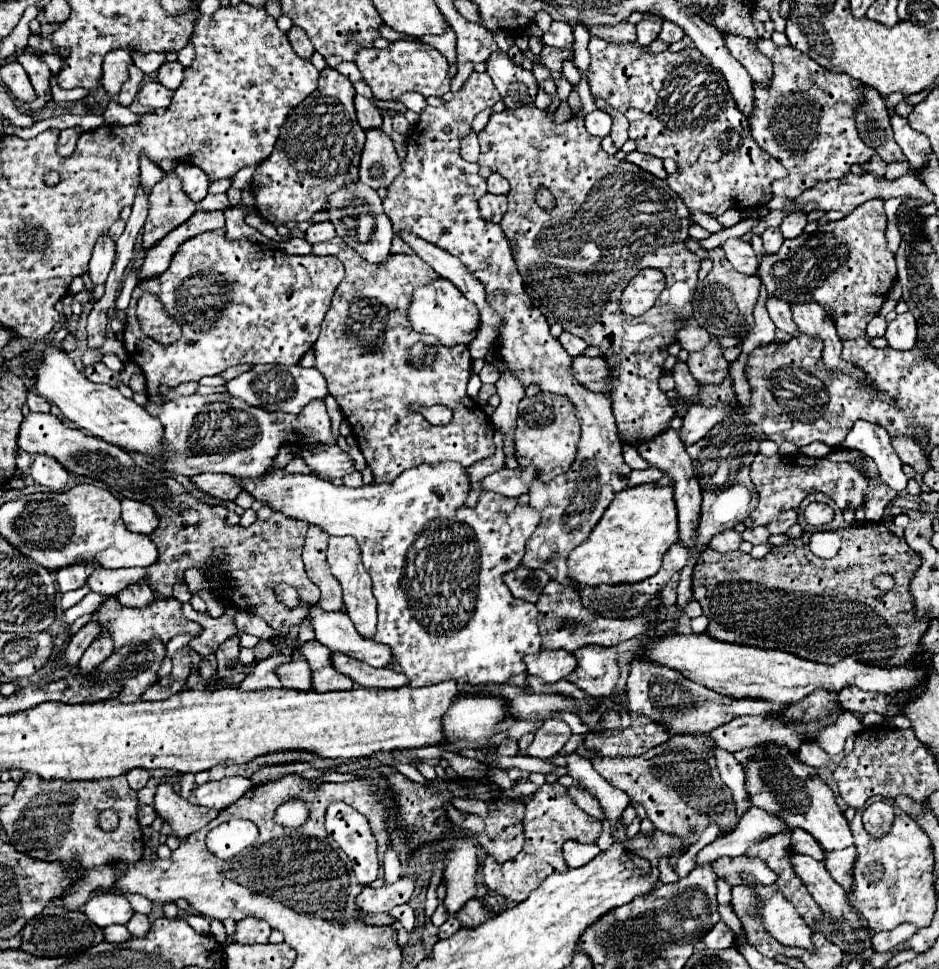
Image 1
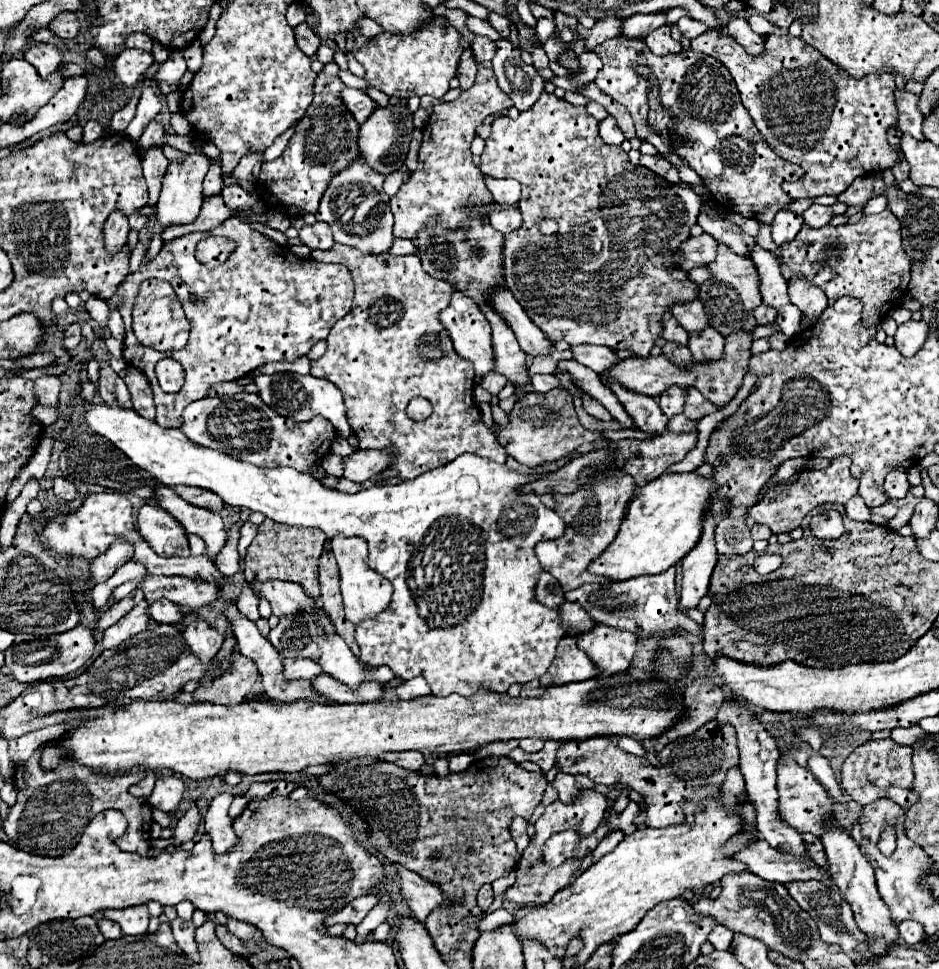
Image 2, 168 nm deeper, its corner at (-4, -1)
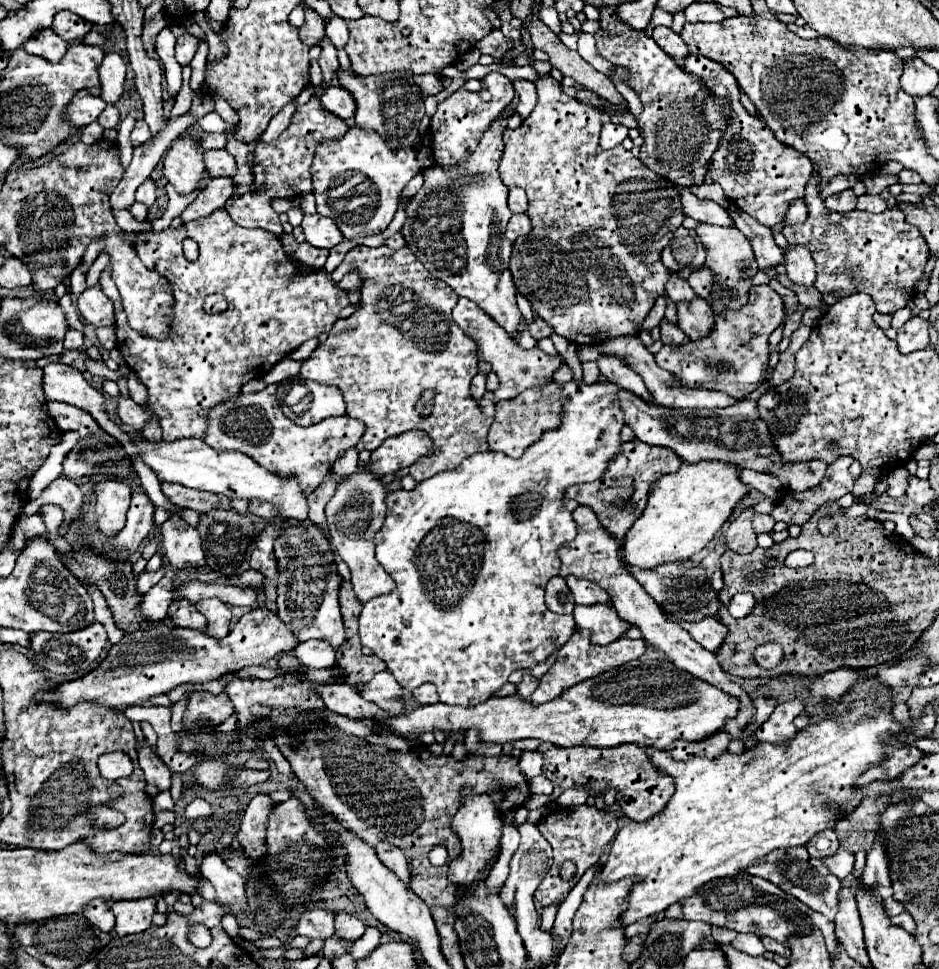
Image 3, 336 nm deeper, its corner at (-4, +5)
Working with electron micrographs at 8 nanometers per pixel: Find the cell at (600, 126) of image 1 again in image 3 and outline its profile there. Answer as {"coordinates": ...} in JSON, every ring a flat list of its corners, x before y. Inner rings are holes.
{"coordinates":[[606,122,602,126,602,134,600,134,600,146,604,150,610,150,618,144,624,142,624,138,628,136,628,128,620,126,620,124,612,124,612,122]]}

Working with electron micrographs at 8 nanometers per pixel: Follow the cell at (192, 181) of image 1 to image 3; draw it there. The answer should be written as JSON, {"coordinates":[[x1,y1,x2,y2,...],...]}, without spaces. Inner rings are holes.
{"coordinates":[[206,150,204,162,206,162,206,170,210,172,212,178,236,174,236,160,228,150]]}

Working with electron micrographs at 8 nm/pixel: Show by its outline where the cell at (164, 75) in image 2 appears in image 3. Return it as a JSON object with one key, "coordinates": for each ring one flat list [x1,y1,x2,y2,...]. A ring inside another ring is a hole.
{"coordinates":[[186,32,186,34,182,34,182,36,176,38,176,60,182,66,190,64,190,60,196,54,196,50,198,50,198,38,194,38,192,34]]}

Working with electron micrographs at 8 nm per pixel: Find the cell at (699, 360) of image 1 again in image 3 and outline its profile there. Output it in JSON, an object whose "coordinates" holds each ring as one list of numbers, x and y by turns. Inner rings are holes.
{"coordinates":[[704,298,678,302,678,326,692,340,704,338,712,328,712,308]]}

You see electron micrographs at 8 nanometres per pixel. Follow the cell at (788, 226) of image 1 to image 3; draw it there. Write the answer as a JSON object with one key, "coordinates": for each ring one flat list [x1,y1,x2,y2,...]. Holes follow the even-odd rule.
{"coordinates":[[848,188,840,194,834,194,834,196,828,196,826,198,826,206,834,212,848,212,848,210,854,210,856,208,856,194]]}

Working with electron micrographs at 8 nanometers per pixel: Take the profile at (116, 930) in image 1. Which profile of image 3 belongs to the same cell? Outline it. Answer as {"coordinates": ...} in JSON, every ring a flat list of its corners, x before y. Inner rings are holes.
{"coordinates":[[92,900,88,904,88,908,82,910,84,918,88,922,92,922,96,928,100,928,102,932,112,932,114,928,114,916,112,916,112,910,110,910,110,902,106,900]]}

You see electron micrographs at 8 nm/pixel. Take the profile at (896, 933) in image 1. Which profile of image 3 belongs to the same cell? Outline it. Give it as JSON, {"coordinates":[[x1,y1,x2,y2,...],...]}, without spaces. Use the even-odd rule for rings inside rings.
{"coordinates":[[902,912,902,914,894,916,894,918,890,918,890,924,904,928,908,934,914,934,914,930,916,930,914,920,912,920,912,916,908,916,908,912]]}

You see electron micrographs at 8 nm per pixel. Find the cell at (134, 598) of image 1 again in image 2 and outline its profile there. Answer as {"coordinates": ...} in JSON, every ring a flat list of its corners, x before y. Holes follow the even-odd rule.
{"coordinates":[[162,598,162,600,156,600,156,602,148,604,148,614,150,614,152,620,156,620,160,624,176,624,176,622,180,622,182,612,176,604]]}

